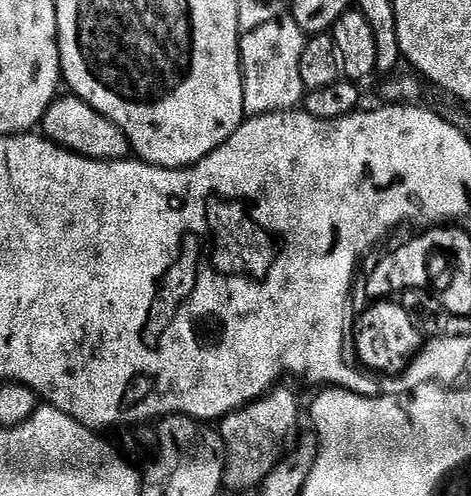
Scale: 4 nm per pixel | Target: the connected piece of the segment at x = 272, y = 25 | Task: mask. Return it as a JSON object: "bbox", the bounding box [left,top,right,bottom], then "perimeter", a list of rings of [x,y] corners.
{"bbox":[238,18,308,116],"perimeter":[[[293,18],[266,20],[251,32],[243,31],[238,53],[242,59],[244,82],[244,110],[246,116],[267,116],[273,112],[288,112],[297,109],[304,100],[300,82],[300,54],[308,39]]]}

